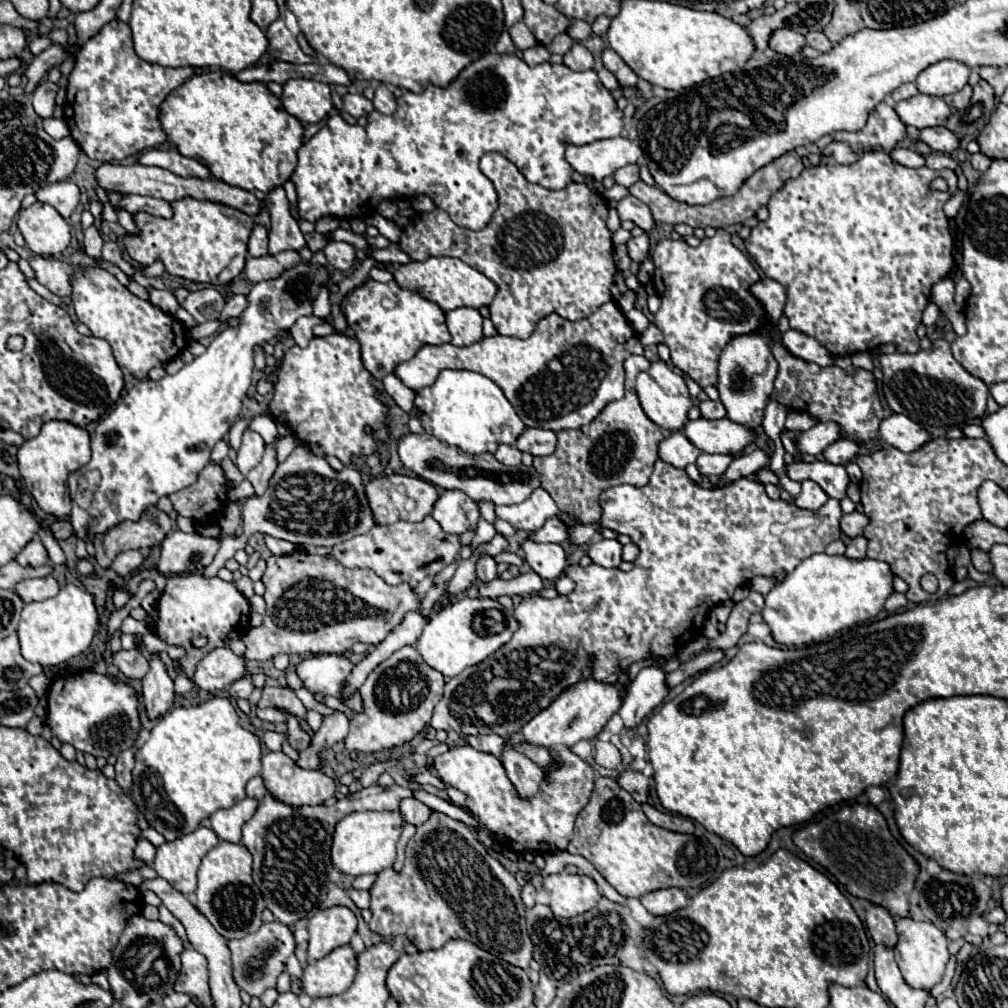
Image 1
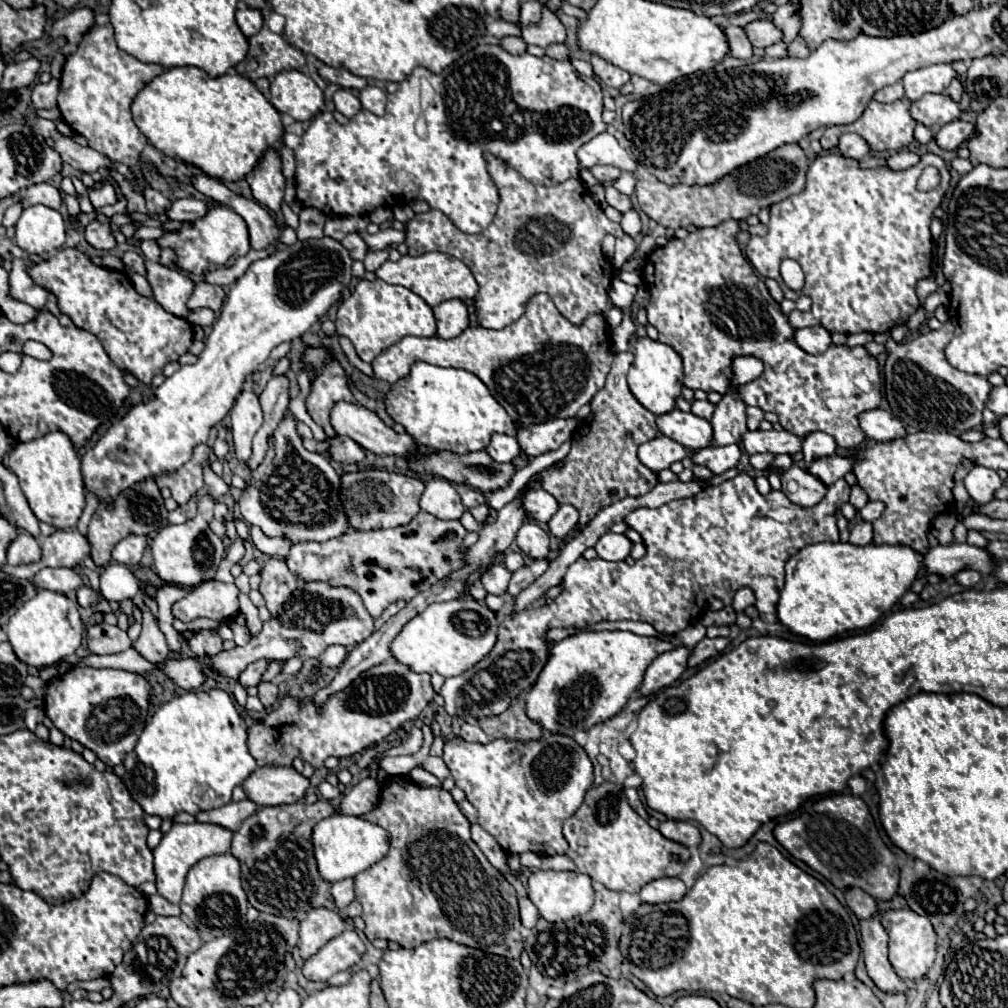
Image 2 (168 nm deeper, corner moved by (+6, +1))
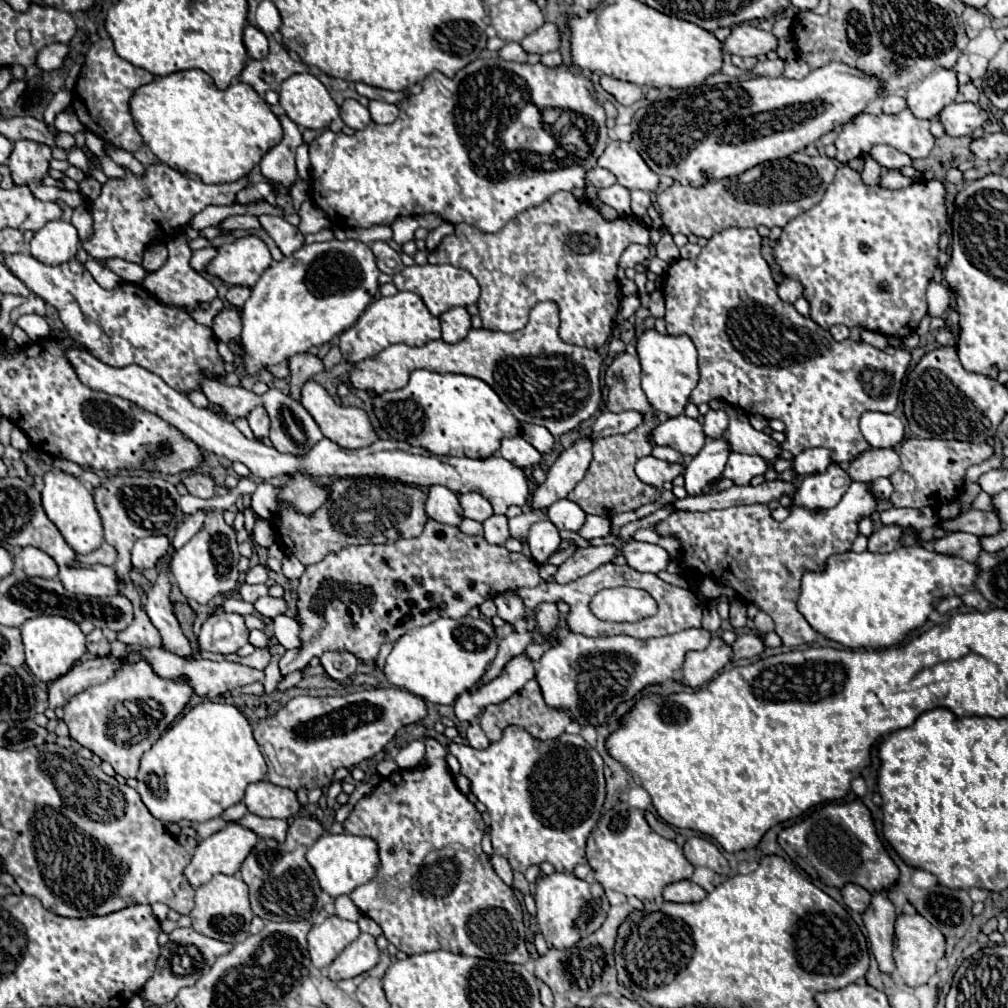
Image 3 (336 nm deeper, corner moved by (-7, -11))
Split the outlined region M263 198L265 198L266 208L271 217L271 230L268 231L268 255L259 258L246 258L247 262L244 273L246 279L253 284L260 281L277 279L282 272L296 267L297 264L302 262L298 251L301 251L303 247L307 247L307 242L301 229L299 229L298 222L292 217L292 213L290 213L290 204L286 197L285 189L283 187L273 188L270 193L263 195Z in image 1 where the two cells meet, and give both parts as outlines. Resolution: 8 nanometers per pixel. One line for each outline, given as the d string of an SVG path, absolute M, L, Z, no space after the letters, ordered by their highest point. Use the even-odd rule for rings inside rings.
M283 187L273 188L270 193L263 195L265 198L266 208L269 211L271 217L271 230L268 231L268 255L277 255L282 251L301 251L303 247L307 247L304 235L299 229L298 222L292 213L290 213L290 204L286 197L286 191Z
M282 251L277 255L265 255L265 257L248 257L244 273L246 279L253 284L260 281L277 279L282 272L289 271L302 262L301 255L297 251Z

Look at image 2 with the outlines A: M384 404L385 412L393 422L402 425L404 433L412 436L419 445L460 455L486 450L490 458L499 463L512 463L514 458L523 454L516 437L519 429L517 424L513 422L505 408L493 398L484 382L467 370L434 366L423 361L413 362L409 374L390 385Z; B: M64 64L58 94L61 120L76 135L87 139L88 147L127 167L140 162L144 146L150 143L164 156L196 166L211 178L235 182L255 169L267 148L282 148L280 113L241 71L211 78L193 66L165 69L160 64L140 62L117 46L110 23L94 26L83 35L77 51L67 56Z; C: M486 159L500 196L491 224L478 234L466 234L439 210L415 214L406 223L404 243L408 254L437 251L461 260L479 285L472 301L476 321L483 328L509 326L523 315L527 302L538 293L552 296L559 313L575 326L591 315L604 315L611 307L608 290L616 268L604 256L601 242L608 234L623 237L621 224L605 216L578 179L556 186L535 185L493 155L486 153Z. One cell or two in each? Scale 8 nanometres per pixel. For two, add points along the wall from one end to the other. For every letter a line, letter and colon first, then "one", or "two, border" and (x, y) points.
A: two, border (515, 436), (494, 432), (490, 436), (486, 449)
B: two, border (165, 70), (155, 75), (130, 102), (132, 121), (148, 142)
C: one

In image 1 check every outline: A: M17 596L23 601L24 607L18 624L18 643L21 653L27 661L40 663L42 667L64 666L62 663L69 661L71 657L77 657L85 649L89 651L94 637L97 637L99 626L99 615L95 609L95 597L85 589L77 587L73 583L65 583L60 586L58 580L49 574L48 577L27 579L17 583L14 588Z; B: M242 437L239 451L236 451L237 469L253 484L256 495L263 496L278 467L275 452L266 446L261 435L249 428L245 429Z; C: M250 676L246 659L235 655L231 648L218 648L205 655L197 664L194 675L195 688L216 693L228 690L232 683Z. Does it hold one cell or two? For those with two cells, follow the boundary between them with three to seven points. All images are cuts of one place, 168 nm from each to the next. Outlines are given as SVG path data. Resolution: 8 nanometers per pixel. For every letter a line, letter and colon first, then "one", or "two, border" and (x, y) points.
A: two, border (60, 586), (56, 594), (50, 598), (24, 604)
B: two, border (266, 446), (260, 461), (246, 476)
C: one

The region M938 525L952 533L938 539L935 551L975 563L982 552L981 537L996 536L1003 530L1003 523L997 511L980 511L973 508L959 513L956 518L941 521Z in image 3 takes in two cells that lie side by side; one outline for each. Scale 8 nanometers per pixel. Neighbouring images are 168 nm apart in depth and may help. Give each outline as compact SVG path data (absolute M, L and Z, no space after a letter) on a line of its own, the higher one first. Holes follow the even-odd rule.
M969 509L965 513L959 513L956 518L938 523L939 527L949 532L967 532L976 536L996 536L1003 530L997 511L980 511Z
M954 532L938 539L935 551L976 563L982 552L981 537L967 532Z

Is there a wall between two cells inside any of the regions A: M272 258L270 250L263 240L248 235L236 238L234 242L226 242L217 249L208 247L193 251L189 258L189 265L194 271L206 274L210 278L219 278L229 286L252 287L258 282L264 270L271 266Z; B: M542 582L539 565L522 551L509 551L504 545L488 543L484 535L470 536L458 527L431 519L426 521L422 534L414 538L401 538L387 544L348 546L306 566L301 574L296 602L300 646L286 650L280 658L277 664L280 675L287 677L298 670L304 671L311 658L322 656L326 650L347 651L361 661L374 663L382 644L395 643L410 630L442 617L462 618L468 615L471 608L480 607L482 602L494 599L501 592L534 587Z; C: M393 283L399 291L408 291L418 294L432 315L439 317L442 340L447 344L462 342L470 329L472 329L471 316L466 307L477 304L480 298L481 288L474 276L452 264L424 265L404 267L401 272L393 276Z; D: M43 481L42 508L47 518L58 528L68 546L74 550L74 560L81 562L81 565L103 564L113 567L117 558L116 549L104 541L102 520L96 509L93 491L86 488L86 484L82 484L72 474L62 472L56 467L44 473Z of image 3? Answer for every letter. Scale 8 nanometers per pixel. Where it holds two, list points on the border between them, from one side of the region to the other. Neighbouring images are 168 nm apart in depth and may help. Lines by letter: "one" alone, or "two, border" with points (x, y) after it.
A: two, border (216, 249), (204, 267), (205, 273)
B: one
C: two, border (465, 307), (454, 306), (438, 316)
D: two, border (105, 541), (87, 553), (75, 553)

